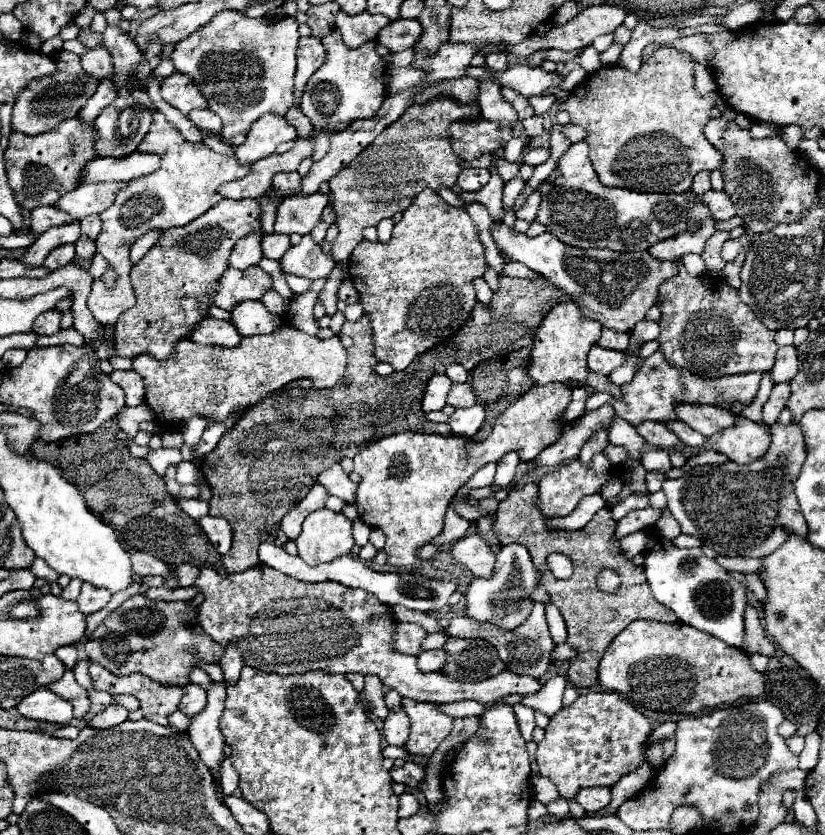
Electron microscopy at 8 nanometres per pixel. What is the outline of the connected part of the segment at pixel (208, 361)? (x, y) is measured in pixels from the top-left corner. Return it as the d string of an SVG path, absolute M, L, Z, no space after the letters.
M282 321L274 333L242 337L236 347L198 345L182 339L166 361L140 353L132 359L132 369L144 379L146 405L154 411L158 423L182 425L196 415L226 421L230 415L244 413L294 379L310 377L318 389L332 387L344 377L346 359L340 337L318 339Z

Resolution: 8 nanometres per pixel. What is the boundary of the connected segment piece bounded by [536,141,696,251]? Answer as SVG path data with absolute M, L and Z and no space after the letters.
M584 141L572 143L570 149L560 157L558 161L560 177L554 183L542 183L538 191L542 193L542 203L538 207L536 219L552 231L562 243L580 247L580 249L600 249L608 247L612 251L646 251L654 243L662 239L676 237L678 233L684 233L688 229L686 221L696 205L696 199L690 197L692 193L640 193L640 191L630 191L630 189L620 189L620 187L606 187L598 181L598 175L588 159L588 145Z

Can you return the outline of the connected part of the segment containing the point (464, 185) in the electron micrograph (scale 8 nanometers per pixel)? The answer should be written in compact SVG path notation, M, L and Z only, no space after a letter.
M466 167L462 169L462 173L458 175L456 185L462 191L478 191L486 185L486 181L490 181L490 169L474 169L474 167Z

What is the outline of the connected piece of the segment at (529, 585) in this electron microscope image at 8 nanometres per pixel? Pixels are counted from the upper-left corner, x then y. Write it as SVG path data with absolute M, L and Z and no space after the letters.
M512 543L512 545L502 547L498 557L496 557L496 567L494 569L496 569L494 577L490 577L490 579L474 577L470 581L468 591L466 591L468 617L474 617L476 621L490 621L490 623L502 625L504 629L512 629L526 619L526 613L514 613L514 605L506 605L506 603L516 603L520 599L528 599L530 593L536 587L538 571L532 565L528 549L520 543Z

